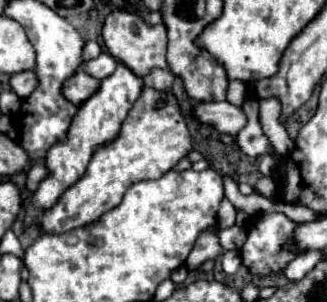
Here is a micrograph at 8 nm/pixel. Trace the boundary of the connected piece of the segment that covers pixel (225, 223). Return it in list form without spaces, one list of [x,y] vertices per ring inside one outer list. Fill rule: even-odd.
[[[229,203],[229,205],[221,205],[219,209],[219,229],[227,229],[227,227],[233,227],[235,225],[235,217],[237,217],[237,211],[235,207]]]

